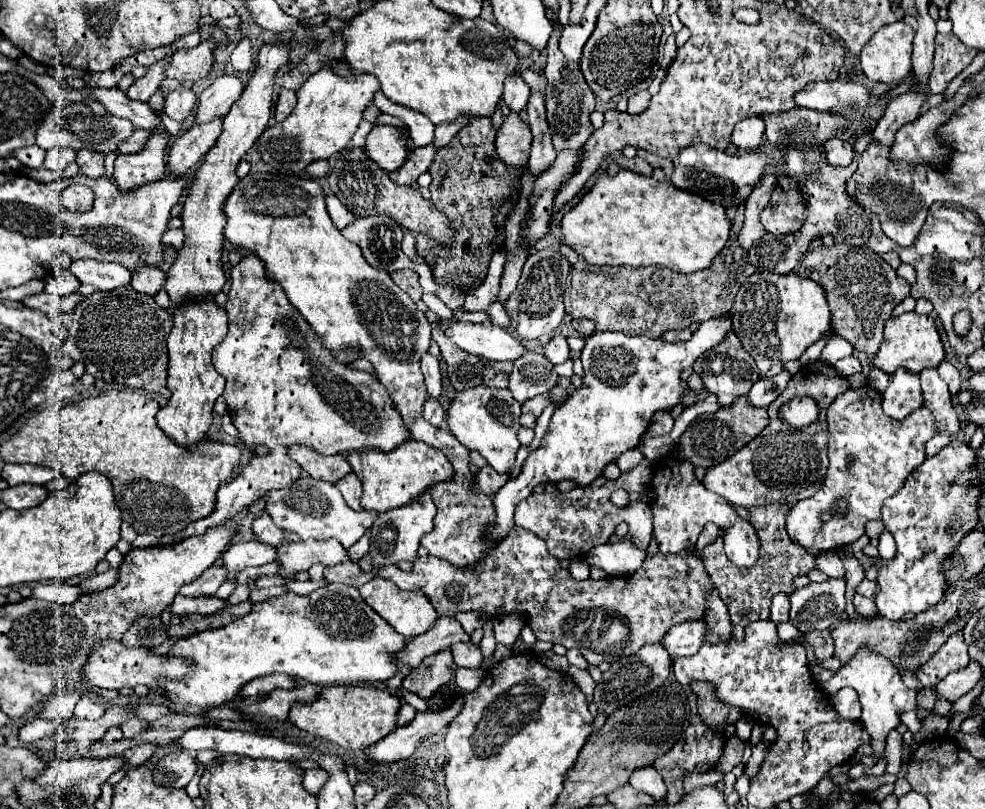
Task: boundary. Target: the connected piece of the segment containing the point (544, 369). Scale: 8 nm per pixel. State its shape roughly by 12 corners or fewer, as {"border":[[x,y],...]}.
{"border":[[544,354],[514,360],[510,392],[520,404],[552,390],[558,374]]}

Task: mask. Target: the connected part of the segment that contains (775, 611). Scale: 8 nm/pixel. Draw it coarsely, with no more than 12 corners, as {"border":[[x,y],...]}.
{"border":[[776,594],[770,606],[774,624],[788,622],[790,596]]}

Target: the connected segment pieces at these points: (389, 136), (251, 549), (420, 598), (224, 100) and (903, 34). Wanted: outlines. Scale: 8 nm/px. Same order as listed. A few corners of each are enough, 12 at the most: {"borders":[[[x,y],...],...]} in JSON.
{"borders":[[[376,124],[364,150],[384,172],[408,156],[408,138],[394,126]],[[236,542],[222,554],[228,570],[218,598],[226,600],[244,568],[274,562],[276,548]],[[380,576],[362,600],[398,634],[428,632],[438,614],[424,594]],[[220,76],[200,96],[194,124],[224,118],[244,82]],[[882,26],[862,48],[870,82],[898,84],[912,70],[914,30]]]}

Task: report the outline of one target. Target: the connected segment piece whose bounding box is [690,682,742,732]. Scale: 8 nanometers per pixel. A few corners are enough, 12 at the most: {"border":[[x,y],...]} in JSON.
{"border":[[692,682],[704,724],[722,732],[742,718],[710,682]]}

